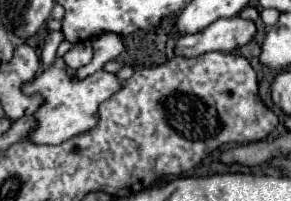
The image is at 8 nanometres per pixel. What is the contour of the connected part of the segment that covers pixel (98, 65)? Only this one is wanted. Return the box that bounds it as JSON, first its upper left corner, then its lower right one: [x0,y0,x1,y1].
[76,33,124,79]

